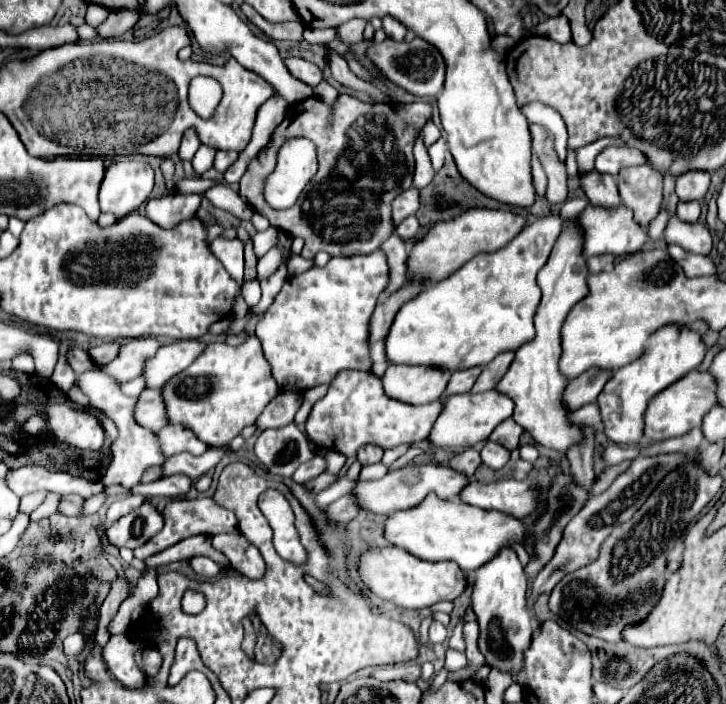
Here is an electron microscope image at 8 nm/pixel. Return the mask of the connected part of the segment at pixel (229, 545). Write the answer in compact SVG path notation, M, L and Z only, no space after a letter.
M240 533L218 534L211 537L212 547L221 551L234 570L251 579L260 579L266 571L260 551Z

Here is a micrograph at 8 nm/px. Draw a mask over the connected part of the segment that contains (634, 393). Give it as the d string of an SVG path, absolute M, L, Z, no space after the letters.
M663 327L659 329L651 341L647 343L645 353L635 359L633 363L621 367L611 377L611 383L601 391L597 403L601 407L605 435L617 445L635 445L643 437L645 429L645 409L649 401L693 371L705 357L705 345L699 333L691 331L689 327Z

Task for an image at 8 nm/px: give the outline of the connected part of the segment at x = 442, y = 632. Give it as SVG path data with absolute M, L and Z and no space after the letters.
M433 621L431 627L429 627L429 641L431 641L431 643L441 643L445 637L447 637L445 625L439 623L439 621Z

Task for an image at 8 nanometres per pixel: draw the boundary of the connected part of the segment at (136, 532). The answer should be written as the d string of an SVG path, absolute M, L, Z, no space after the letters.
M149 501L141 503L127 517L121 517L107 529L107 537L117 547L141 547L147 543L159 529L163 529L163 517L155 505Z

